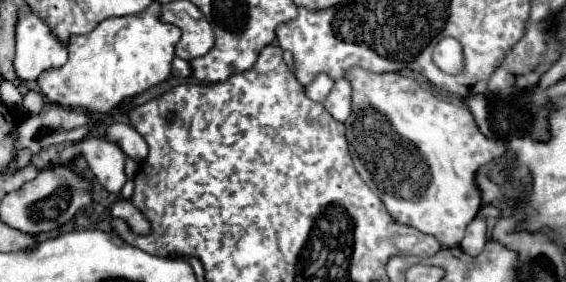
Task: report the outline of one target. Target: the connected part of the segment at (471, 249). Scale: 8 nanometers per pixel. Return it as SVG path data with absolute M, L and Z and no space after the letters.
M474 219L468 229L466 229L466 237L460 243L460 249L468 255L478 255L486 245L486 219Z

